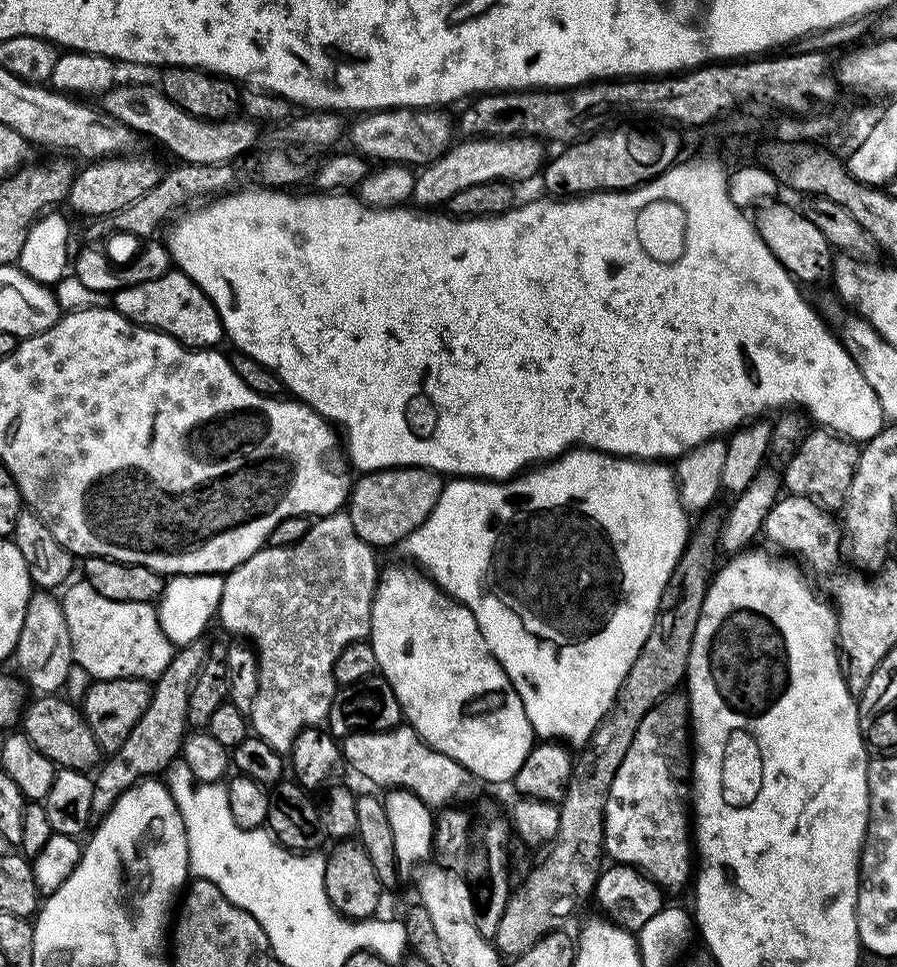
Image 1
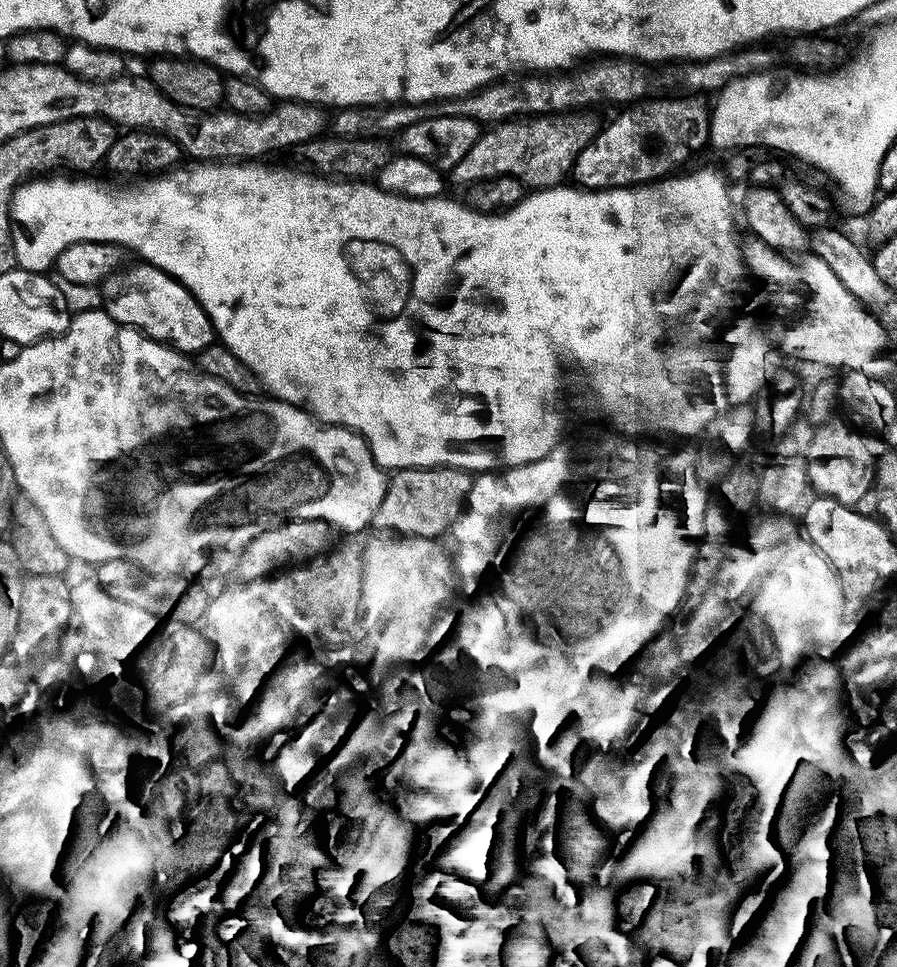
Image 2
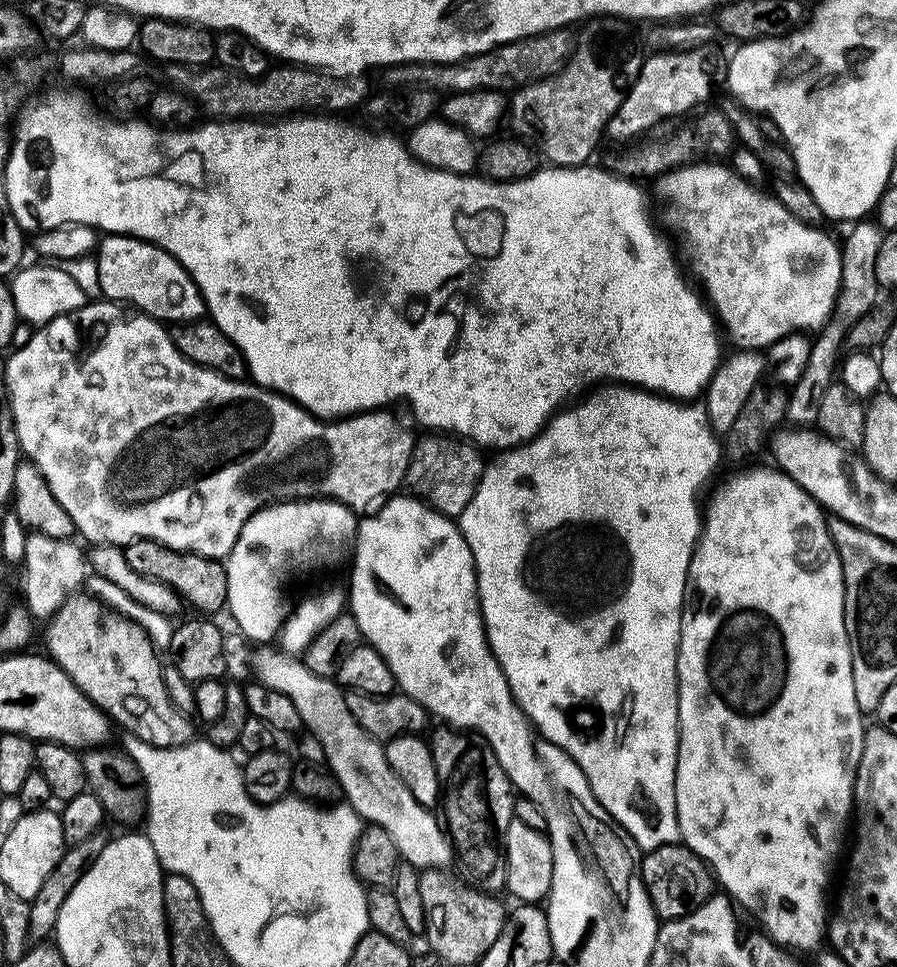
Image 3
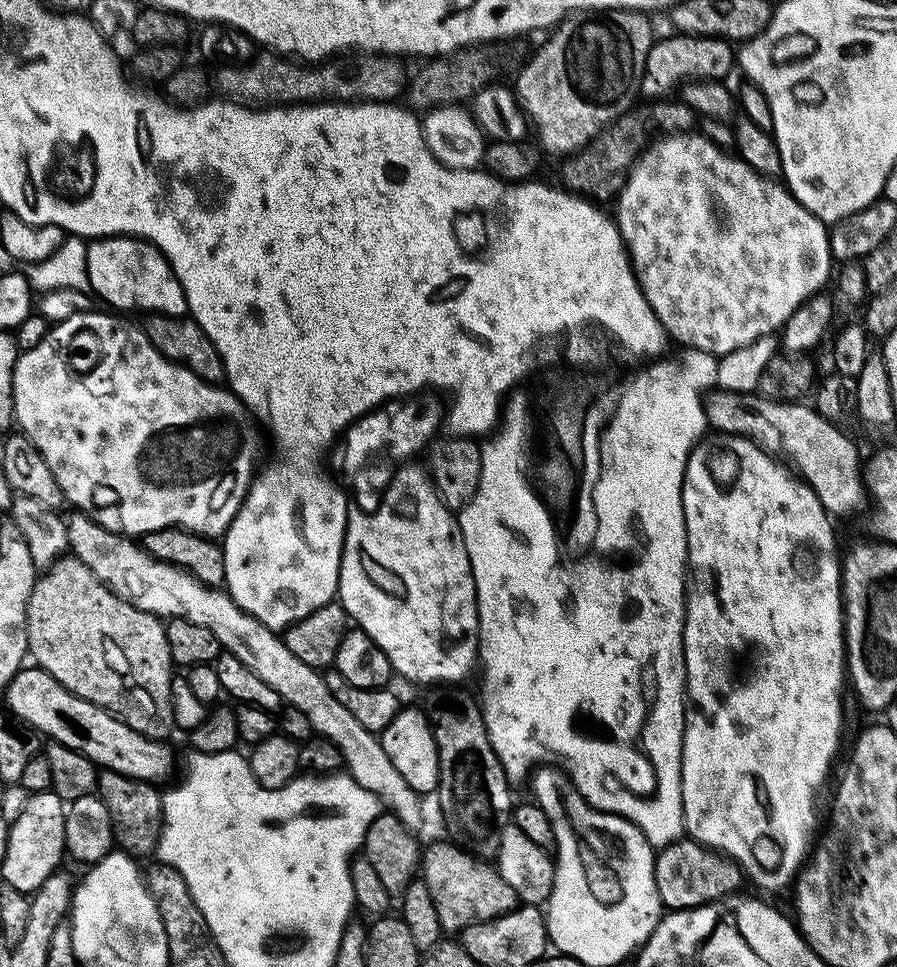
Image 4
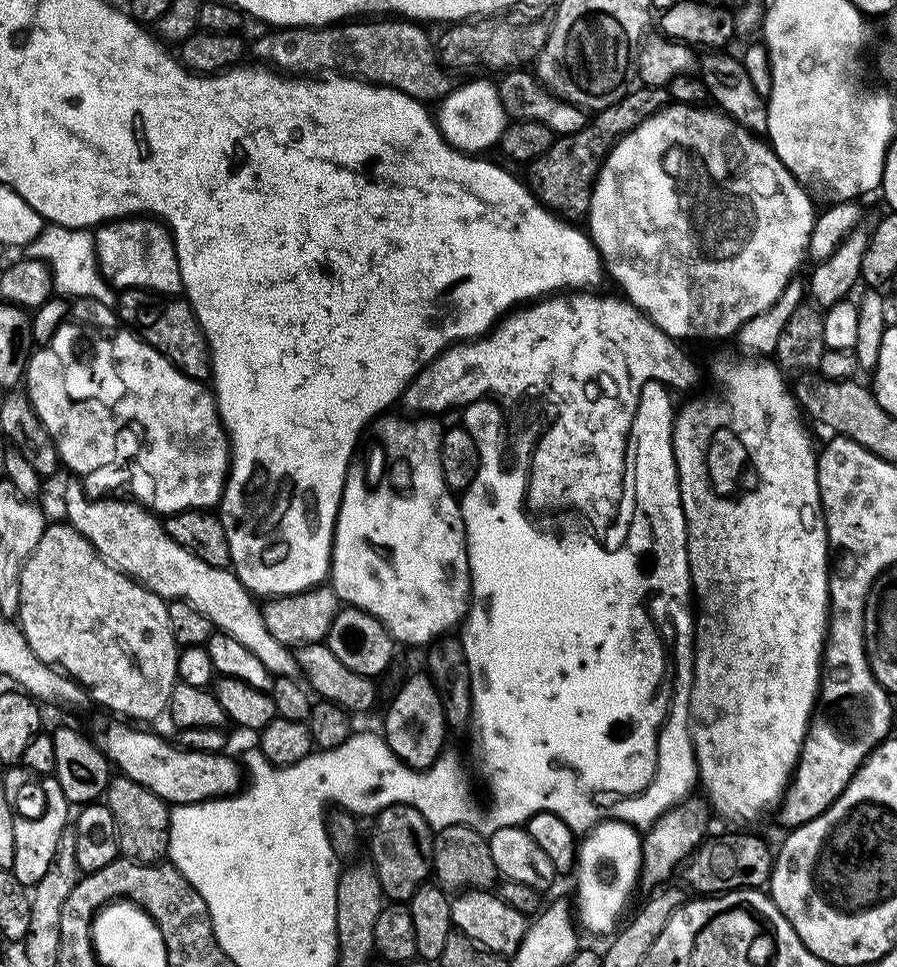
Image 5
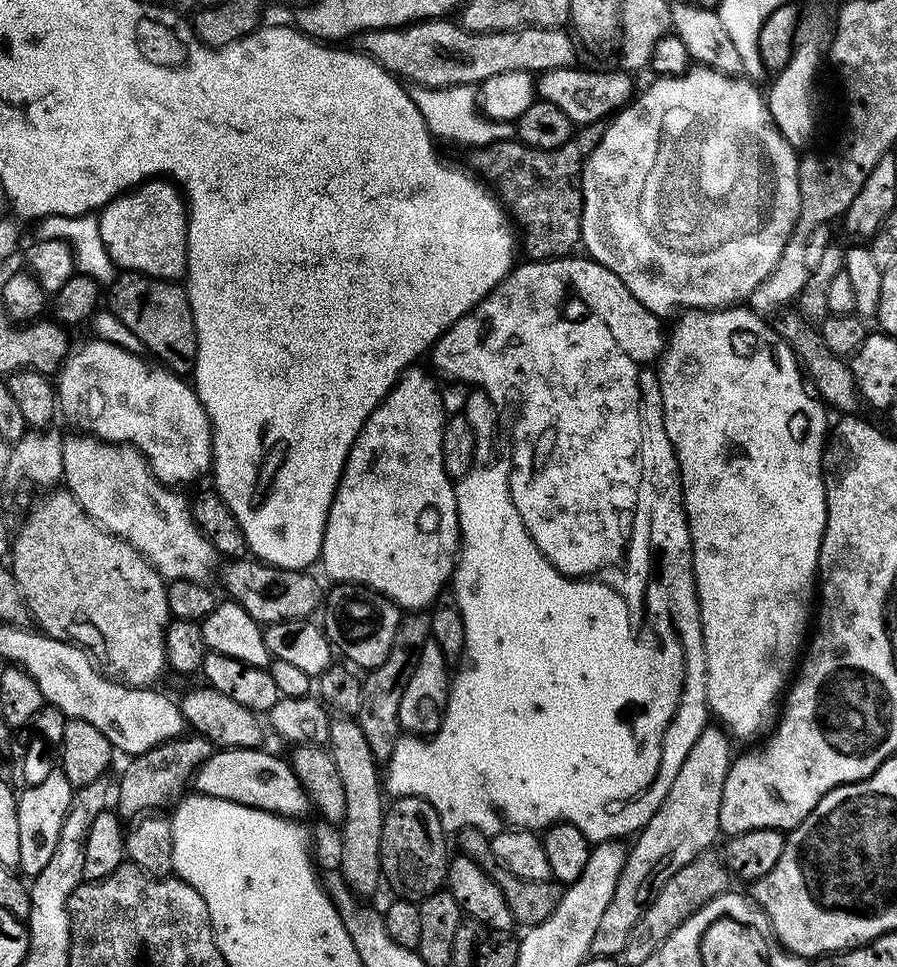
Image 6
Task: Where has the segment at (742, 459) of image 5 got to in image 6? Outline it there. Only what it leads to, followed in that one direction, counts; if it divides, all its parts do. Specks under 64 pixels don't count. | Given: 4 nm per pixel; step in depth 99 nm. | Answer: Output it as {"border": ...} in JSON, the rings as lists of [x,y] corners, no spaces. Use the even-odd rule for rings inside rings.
{"border":[[[751,307],[684,310],[675,317],[675,320],[676,325],[673,326],[672,332],[670,328],[667,333],[666,347],[658,360],[658,375],[662,390],[664,425],[680,466],[684,510],[688,517],[689,537],[692,540],[692,573],[696,580],[700,629],[704,635],[704,653],[708,667],[708,710],[713,717],[717,716],[721,720],[717,721],[737,741],[748,740],[773,723],[778,712],[777,701],[781,699],[797,667],[798,653],[805,647],[806,633],[810,628],[808,607],[811,604],[813,607],[814,604],[814,589],[818,584],[820,566],[820,547],[828,517],[824,493],[824,446],[830,431],[830,419],[828,420],[827,416],[829,413],[825,405],[810,391],[801,361],[791,343],[785,340],[773,325],[771,328],[768,325],[769,321],[759,312],[752,311]]]}

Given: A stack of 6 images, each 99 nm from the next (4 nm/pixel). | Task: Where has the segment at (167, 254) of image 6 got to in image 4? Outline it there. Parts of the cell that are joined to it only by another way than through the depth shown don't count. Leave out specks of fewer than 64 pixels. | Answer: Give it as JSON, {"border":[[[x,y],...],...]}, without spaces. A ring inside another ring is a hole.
{"border":[[[118,235],[89,239],[86,248],[86,274],[91,291],[97,297],[100,295],[109,304],[109,309],[119,310],[121,313],[144,312],[143,314],[181,318],[189,315],[188,300],[172,270],[169,257],[147,240]]]}

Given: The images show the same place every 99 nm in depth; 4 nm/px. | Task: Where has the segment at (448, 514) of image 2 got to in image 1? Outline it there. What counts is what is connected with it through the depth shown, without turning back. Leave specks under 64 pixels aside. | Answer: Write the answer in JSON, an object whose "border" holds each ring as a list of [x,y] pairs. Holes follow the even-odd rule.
{"border":[[[389,470],[361,475],[355,481],[346,505],[346,515],[352,520],[356,536],[374,550],[407,541],[418,526],[422,526],[440,495],[441,481],[435,475],[420,470]]]}

